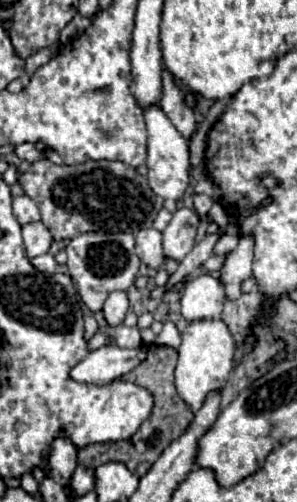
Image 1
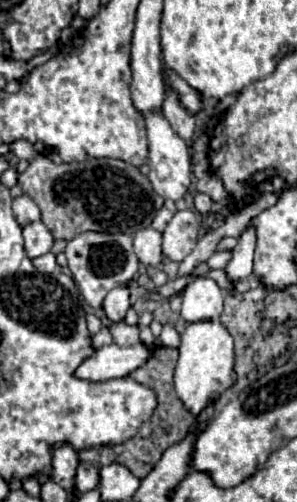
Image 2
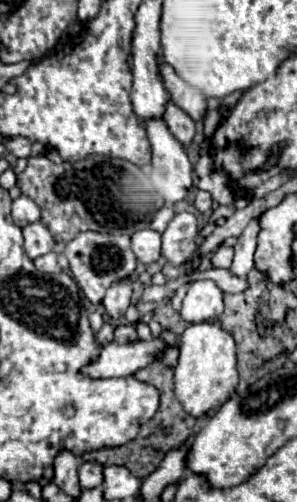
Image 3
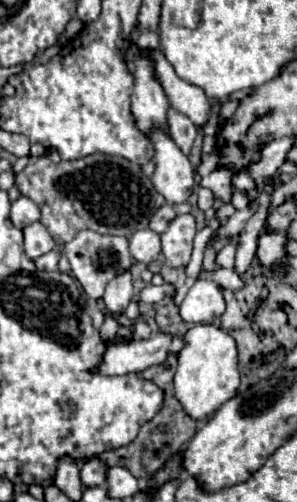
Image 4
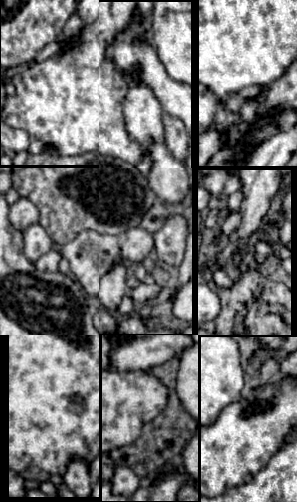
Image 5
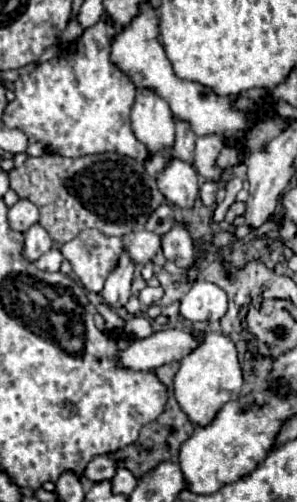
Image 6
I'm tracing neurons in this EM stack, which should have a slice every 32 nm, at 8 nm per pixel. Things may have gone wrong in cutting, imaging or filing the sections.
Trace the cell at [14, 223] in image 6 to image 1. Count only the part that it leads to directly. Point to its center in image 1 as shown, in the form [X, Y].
[26, 211]

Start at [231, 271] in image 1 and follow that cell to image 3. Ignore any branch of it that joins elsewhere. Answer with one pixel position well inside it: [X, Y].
[244, 252]

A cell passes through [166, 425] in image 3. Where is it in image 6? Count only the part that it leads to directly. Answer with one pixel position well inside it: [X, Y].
[162, 440]

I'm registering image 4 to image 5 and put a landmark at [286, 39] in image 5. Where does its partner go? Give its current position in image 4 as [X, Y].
[285, 41]

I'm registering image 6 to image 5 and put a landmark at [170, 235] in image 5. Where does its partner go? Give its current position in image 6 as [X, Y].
[177, 237]

